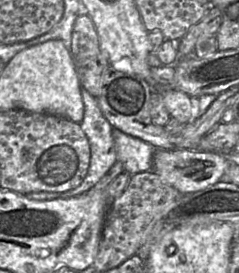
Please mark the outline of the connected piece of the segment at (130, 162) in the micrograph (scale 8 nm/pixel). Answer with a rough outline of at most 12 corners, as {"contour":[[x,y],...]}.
{"contour":[[116,128],[117,161],[134,175],[152,170],[153,146]]}

